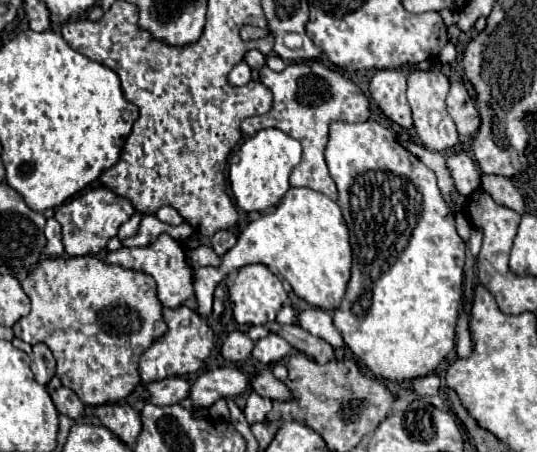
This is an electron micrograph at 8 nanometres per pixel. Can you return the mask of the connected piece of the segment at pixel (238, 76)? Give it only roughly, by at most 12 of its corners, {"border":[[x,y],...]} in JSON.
{"border":[[245,61],[229,73],[231,85],[245,85],[251,81],[251,67]]}

